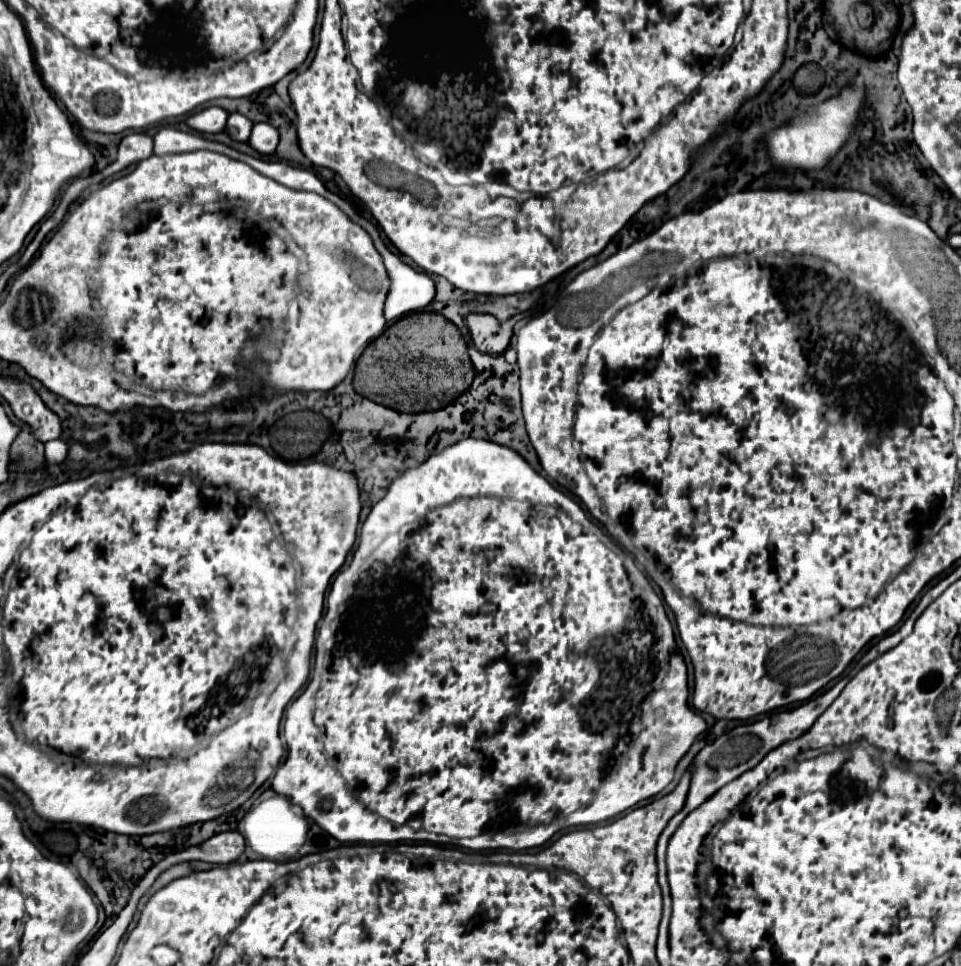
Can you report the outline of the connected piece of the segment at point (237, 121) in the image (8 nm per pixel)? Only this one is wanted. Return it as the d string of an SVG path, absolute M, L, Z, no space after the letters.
M232 112L228 116L228 122L226 122L226 134L238 142L246 142L248 136L250 136L250 130L252 130L252 122L242 116L242 114L236 114Z

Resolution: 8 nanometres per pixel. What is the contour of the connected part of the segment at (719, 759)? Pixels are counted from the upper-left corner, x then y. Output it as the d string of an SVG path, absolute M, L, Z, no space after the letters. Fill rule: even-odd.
M849 674L842 677L828 692L820 694L820 696L814 696L810 700L806 700L804 704L792 708L792 710L784 710L784 712L776 712L776 714L770 714L770 716L764 716L756 722L750 722L750 724L740 724L736 728L732 728L730 732L722 734L720 738L716 738L712 744L704 746L692 760L692 788L688 790L688 798L686 798L686 804L684 808L674 816L670 818L668 826L662 830L658 842L656 842L656 852L668 844L672 832L676 830L676 826L682 822L682 818L694 810L696 806L700 806L706 798L710 798L720 786L724 786L726 782L730 782L732 778L738 778L740 774L744 774L746 770L754 768L770 750L774 750L780 742L786 742L786 740L792 740L792 738L798 738L800 734L804 734L808 730L808 726L814 724L814 720L834 702L834 698L839 696L840 692L844 689L846 684L852 677Z

